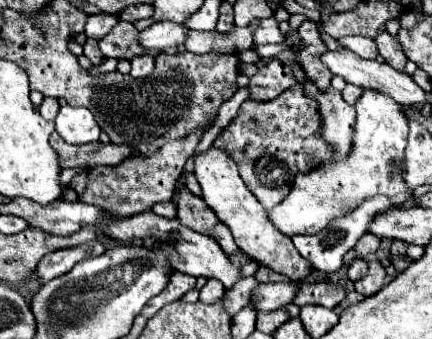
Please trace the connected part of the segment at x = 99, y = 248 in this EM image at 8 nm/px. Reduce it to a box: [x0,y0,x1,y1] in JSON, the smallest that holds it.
[36,239,106,283]

